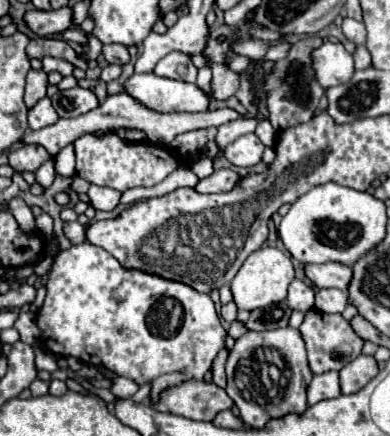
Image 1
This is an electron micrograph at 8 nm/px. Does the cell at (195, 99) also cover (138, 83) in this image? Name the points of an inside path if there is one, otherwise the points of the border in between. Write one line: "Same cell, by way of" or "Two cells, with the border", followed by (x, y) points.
Same cell, by way of (146, 84)

